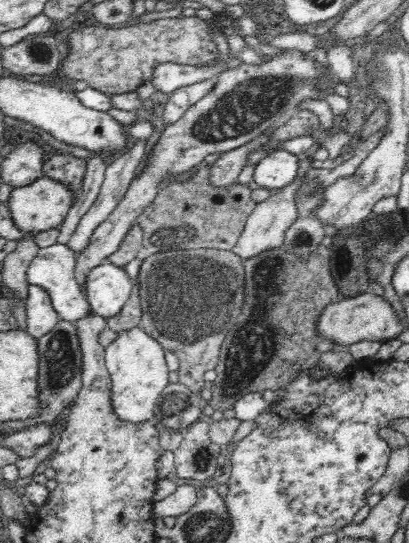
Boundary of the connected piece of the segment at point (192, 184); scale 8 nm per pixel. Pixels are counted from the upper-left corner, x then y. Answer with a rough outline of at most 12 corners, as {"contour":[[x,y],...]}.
{"contour":[[210,168],[160,187],[137,218],[150,254],[231,251],[254,185]]}

